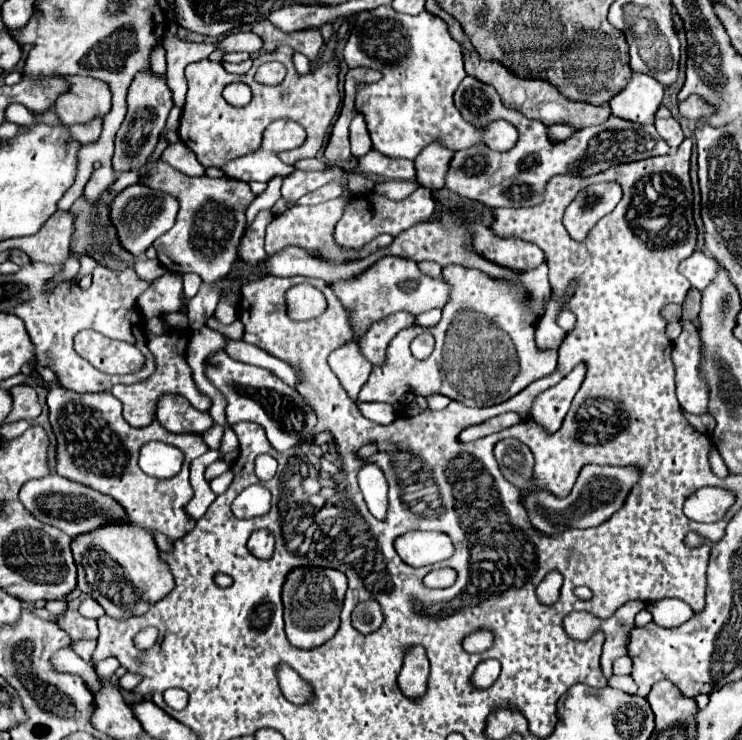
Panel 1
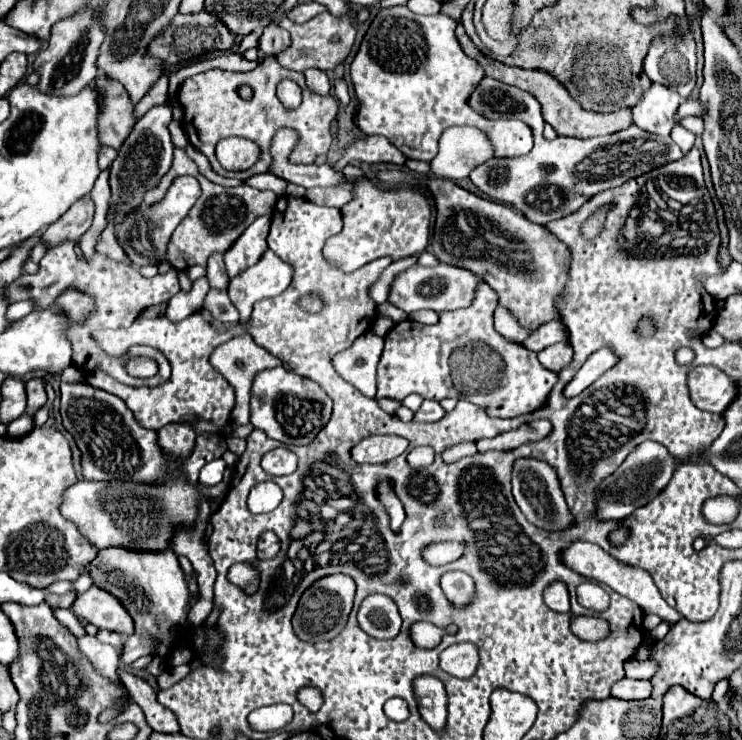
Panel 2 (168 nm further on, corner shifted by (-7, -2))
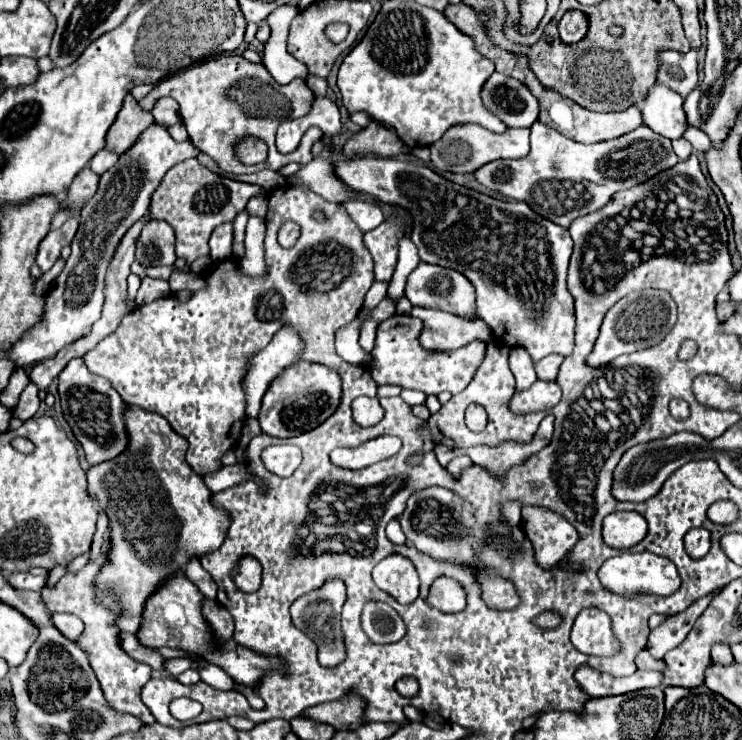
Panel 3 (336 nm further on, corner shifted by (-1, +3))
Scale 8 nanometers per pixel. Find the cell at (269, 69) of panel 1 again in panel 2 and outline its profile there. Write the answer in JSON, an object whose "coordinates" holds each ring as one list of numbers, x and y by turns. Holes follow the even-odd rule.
{"coordinates":[[324,12,316,18,312,18,310,22,304,22,304,24,294,24,290,22,288,18,280,20,278,22,284,30,290,32,292,36,292,44,282,52,278,54,278,62,280,66,288,68,288,70,306,70,306,68,318,68,318,70,332,70,334,66,338,66,340,62,344,62,344,58,348,56,352,44,354,44,354,38,356,38,356,24,354,20,346,14,342,18,334,18,330,12],[340,32,340,42,332,42,332,36]]}

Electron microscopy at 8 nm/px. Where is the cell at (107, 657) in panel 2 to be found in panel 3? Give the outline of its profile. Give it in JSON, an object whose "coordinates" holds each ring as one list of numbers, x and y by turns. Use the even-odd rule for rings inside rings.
{"coordinates":[[50,613,50,617,52,617,52,625,56,625,56,629,58,629,64,637,72,641,74,641,74,639,82,633,82,629,84,629,82,621,80,621,76,615,70,615,70,613]]}

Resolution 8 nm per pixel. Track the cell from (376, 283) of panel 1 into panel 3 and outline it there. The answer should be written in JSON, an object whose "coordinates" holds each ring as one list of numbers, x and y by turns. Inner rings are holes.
{"coordinates":[[420,263,410,275,406,283,406,297,416,307,430,307,440,309,458,317,472,319,476,315,476,293,472,285,468,285,468,279,462,273,456,273,452,269,444,269,440,265]]}

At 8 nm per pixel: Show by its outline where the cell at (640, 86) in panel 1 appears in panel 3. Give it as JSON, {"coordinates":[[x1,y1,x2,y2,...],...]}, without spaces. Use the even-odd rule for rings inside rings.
{"coordinates":[[654,85,642,107,644,125,662,137,680,139,688,127,682,105,684,99,676,91,666,85]]}

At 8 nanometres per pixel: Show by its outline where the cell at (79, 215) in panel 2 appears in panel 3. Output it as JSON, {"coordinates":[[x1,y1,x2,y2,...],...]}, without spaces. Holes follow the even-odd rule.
{"coordinates":[[84,167,78,175,76,181,72,181,70,189,68,189,68,197,64,199,62,207,82,207,88,199,92,199,92,195,98,189,98,175,92,173,90,167]]}

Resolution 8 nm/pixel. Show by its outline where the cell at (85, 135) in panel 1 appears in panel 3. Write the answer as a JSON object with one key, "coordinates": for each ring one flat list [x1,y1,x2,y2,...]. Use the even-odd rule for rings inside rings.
{"coordinates":[[102,149,100,153,96,153,96,157,92,157,92,161,90,161,90,169,94,171,94,173,106,173,112,165,116,165,116,161,118,161,118,155,116,153,110,153,110,151,106,151,106,149]]}

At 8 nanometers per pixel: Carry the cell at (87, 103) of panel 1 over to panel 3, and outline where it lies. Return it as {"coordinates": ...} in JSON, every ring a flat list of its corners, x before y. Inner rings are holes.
{"coordinates":[[126,95,122,111,118,113,116,121,112,123,108,135,106,135,106,149,112,153,126,153,140,137,148,125,152,125,152,113,142,111,138,101,132,95]]}

